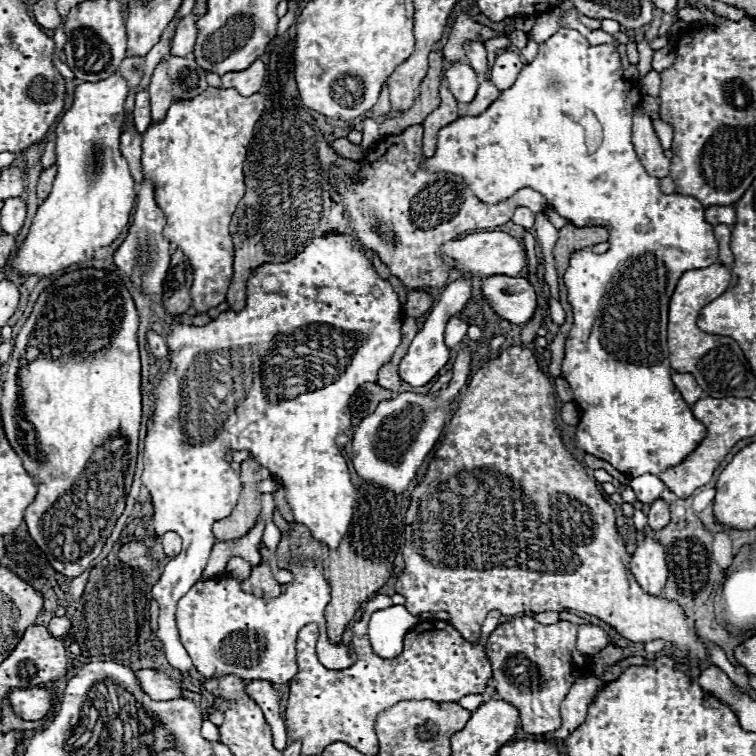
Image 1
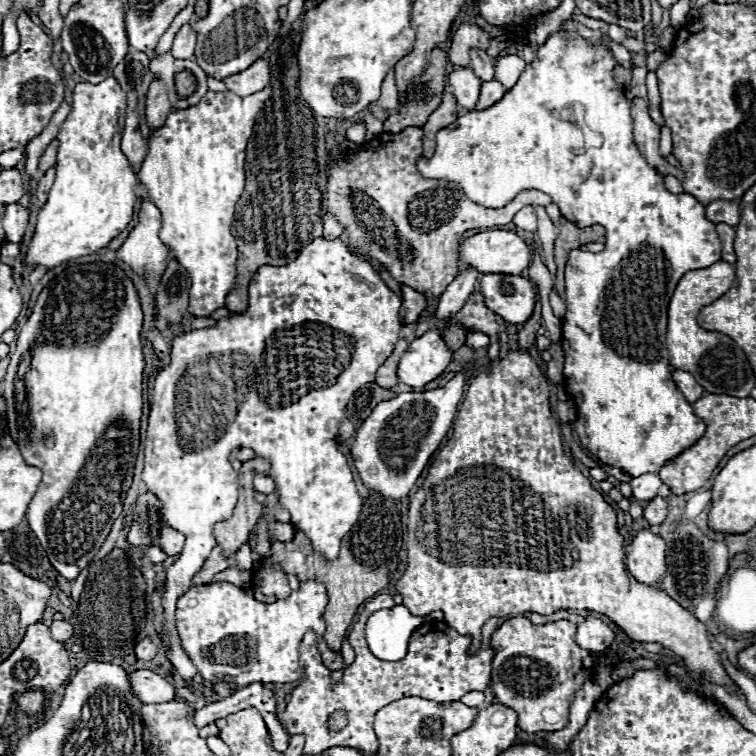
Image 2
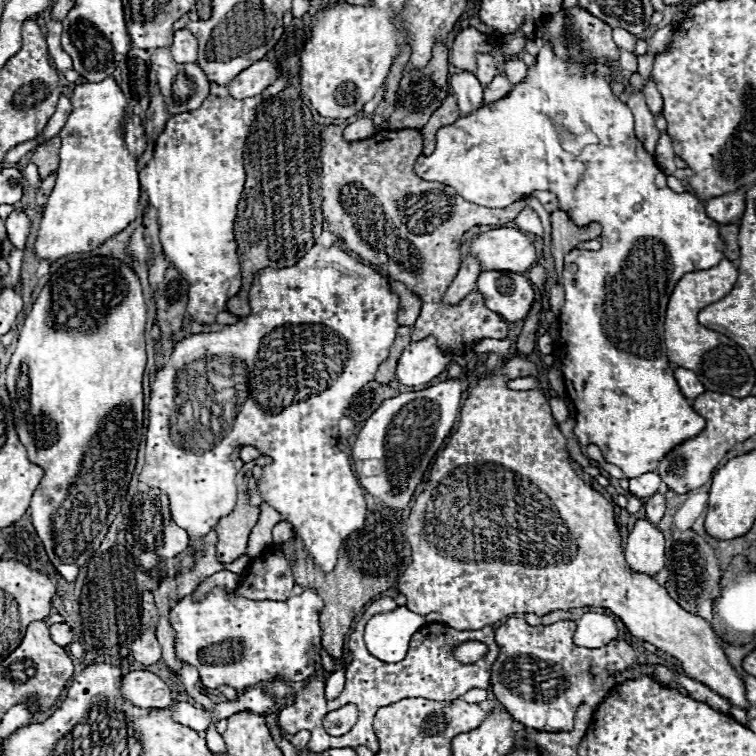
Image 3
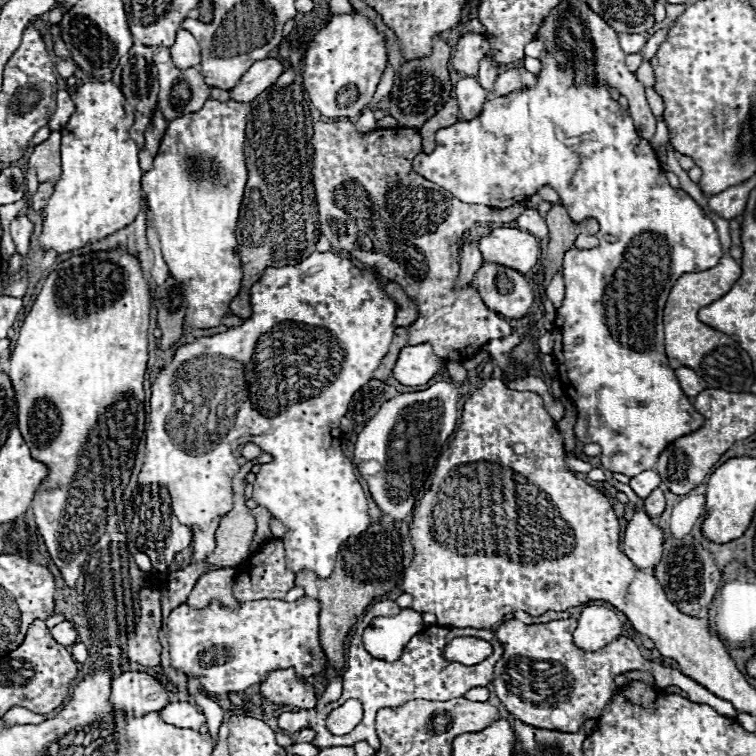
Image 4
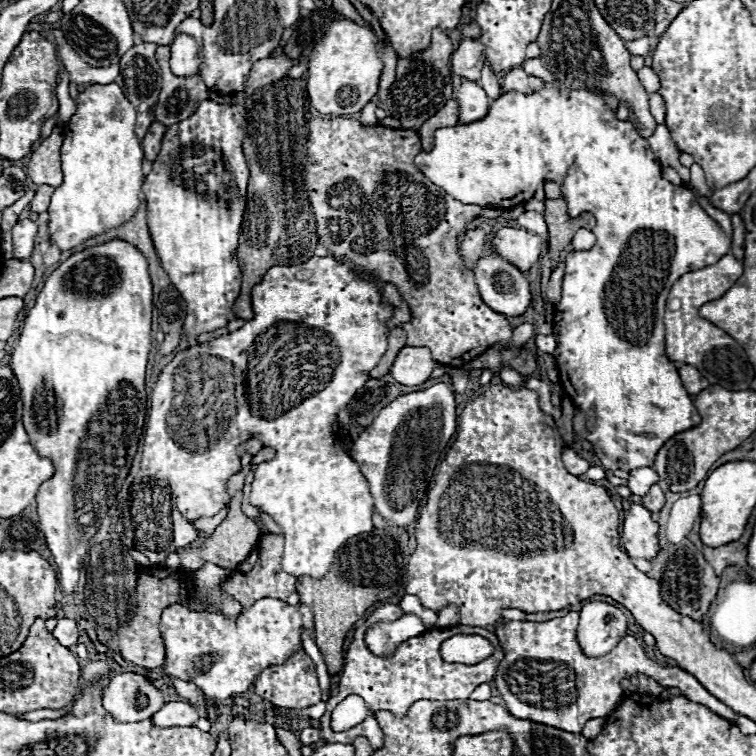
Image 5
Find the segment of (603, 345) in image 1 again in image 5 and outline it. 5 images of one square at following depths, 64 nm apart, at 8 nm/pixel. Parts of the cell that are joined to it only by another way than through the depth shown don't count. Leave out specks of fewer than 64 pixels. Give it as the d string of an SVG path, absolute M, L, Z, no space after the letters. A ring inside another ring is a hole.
M548 84L544 90L532 94L506 92L492 102L486 118L436 130L432 152L420 152L414 164L426 178L462 204L512 208L530 200L540 182L554 181L562 184L562 196L568 202L568 214L572 218L580 216L584 210L596 216L596 246L578 252L578 256L572 256L572 252L566 256L562 298L556 304L554 324L558 330L556 364L560 384L584 410L588 428L586 440L592 442L604 468L622 468L630 472L640 466L652 466L664 440L700 424L700 414L682 386L678 368L664 350L664 306L672 284L682 274L716 264L716 260L730 252L732 238L704 212L698 198L694 206L692 190L674 186L662 178L660 164L648 140L640 138L628 120L618 120L616 112L604 104L600 94L572 88L554 90ZM626 244L628 256L622 262L622 270L616 270Z

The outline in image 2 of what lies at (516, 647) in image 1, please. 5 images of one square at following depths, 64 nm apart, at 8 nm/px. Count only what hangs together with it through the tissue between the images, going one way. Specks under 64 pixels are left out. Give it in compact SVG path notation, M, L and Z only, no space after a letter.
M510 618L492 634L492 648L496 656L492 660L492 680L496 698L512 708L518 714L518 726L526 732L556 732L568 726L570 704L576 692L588 682L594 680L596 668L600 666L600 652L588 652L574 642L576 624L568 620L548 622L548 624L532 624L528 618Z

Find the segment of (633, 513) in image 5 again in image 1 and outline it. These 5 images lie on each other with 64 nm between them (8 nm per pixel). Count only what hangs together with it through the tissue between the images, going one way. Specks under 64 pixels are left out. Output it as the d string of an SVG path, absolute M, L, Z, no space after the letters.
M644 536L638 542L636 552L632 554L632 562L630 562L630 570L634 574L634 578L638 580L638 584L648 592L658 596L666 584L666 576L668 576L668 568L666 568L666 560L664 560L664 546L654 540Z

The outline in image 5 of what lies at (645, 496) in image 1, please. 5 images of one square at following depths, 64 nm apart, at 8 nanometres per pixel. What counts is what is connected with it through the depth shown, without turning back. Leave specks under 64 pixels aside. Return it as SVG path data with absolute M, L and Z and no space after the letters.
M636 468L628 476L628 488L636 496L644 496L652 484L656 484L660 478L652 468Z

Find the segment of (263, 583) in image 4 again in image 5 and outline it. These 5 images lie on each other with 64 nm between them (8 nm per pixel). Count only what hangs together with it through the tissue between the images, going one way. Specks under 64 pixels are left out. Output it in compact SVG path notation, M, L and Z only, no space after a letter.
M272 532L262 534L258 538L258 542L254 544L250 558L246 558L242 562L242 566L236 568L228 576L228 580L224 580L224 584L220 584L220 590L224 590L234 600L238 600L242 604L242 608L250 608L256 600L262 600L262 598L286 600L296 590L298 578L292 576L292 574L286 574L282 570L282 566L280 566L282 552L284 552L284 538L282 538L282 534L272 534Z

